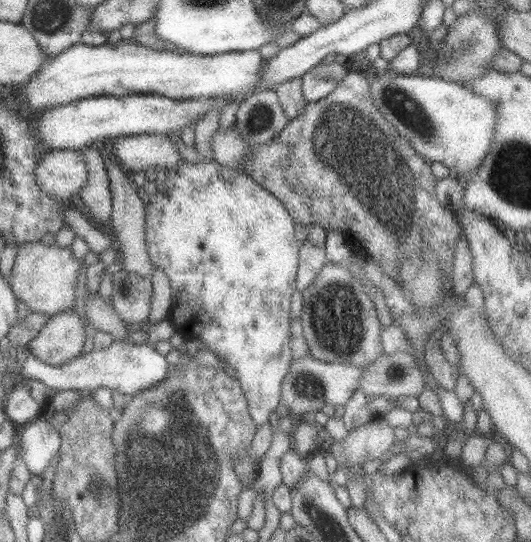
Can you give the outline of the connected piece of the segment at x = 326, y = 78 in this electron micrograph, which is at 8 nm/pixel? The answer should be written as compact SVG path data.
M335 61L330 64L319 63L300 77L302 98L306 103L326 99L346 73L346 68Z

